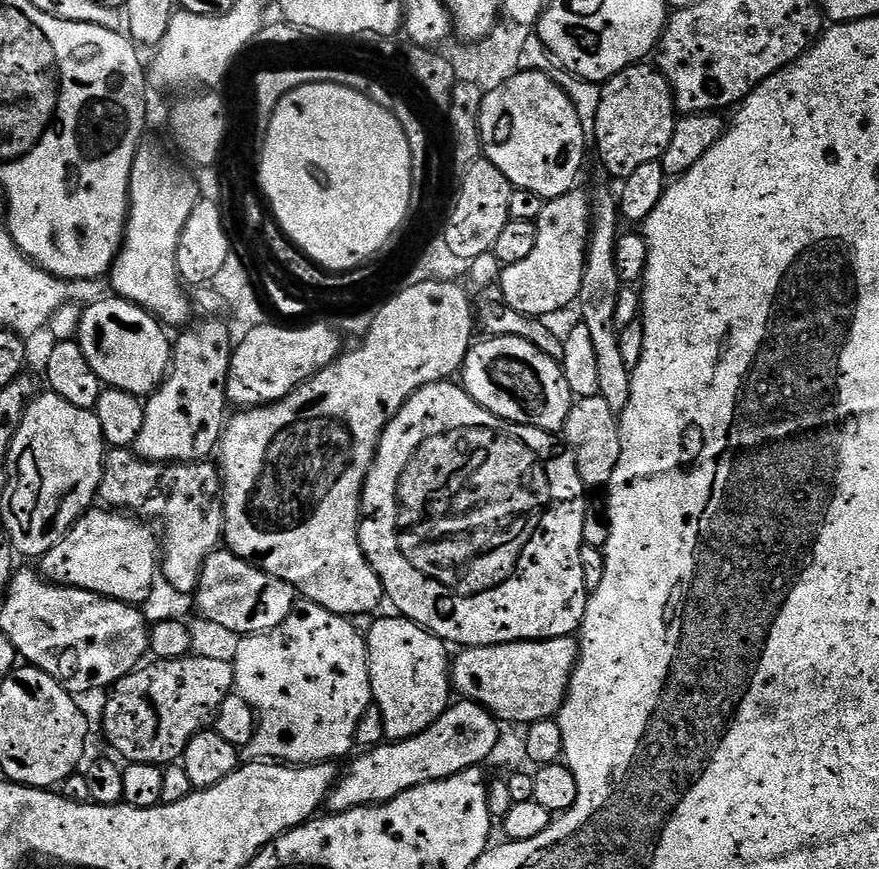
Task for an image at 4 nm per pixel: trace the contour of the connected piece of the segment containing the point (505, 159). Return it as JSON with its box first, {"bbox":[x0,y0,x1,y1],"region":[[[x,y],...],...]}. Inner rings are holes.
{"bbox":[480,71,586,201],"region":[[[518,71],[508,81],[485,91],[480,143],[483,155],[506,174],[513,189],[532,191],[550,201],[577,187],[586,137],[570,98],[551,75]]]}

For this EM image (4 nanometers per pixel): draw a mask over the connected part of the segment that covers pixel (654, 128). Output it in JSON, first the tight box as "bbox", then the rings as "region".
{"bbox":[593,62,677,182],"region":[[[641,62],[614,74],[609,80],[603,81],[597,124],[593,132],[596,156],[600,159],[601,166],[616,182],[623,182],[630,178],[630,174],[634,174],[634,170],[646,166],[646,162],[663,161],[666,146],[670,146],[670,138],[674,138],[677,119],[676,99],[672,97],[672,87],[659,68],[651,63]]]}

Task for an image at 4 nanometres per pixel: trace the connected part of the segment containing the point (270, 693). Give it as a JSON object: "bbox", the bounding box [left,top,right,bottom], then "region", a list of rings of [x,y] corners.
{"bbox":[230,598,372,766],"region":[[[303,598],[297,599],[286,622],[269,632],[255,632],[252,636],[239,637],[236,644],[236,657],[231,657],[230,663],[234,670],[234,692],[235,695],[246,698],[250,706],[256,711],[256,733],[254,738],[242,749],[242,756],[248,762],[283,762],[293,766],[311,766],[313,764],[326,764],[339,761],[339,756],[347,757],[351,748],[357,747],[356,731],[358,721],[362,714],[372,705],[372,683],[370,682],[370,670],[368,669],[368,645],[362,632],[355,628],[353,621],[346,616],[339,616],[314,602]]]}

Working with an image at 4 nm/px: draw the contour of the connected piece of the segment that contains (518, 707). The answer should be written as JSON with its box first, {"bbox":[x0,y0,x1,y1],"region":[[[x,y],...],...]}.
{"bbox":[450,636,580,726],"region":[[[572,636],[549,640],[519,640],[513,644],[495,644],[485,648],[457,651],[450,664],[453,689],[465,700],[475,700],[497,721],[527,726],[539,720],[553,719],[568,696],[568,683],[580,645]]]}

